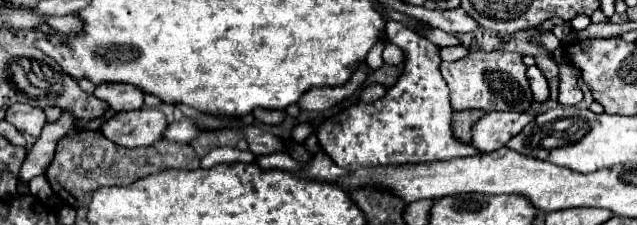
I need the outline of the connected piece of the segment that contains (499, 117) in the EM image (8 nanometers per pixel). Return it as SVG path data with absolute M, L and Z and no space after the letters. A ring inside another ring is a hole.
M490 112L472 130L472 146L482 152L494 152L502 148L508 138L514 138L532 122L536 114L530 112Z

